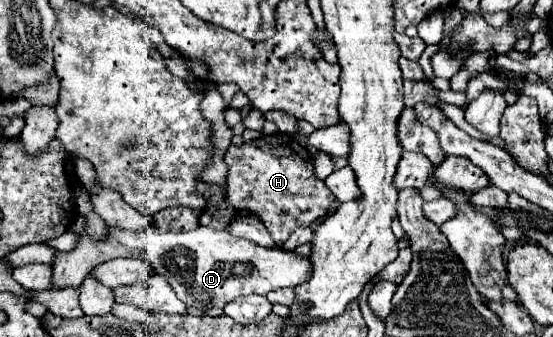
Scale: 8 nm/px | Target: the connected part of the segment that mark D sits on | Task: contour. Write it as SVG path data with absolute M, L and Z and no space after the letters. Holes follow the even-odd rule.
M78 215L70 225L70 231L78 233L78 245L62 253L58 251L54 257L54 289L74 287L78 289L92 267L116 259L116 257L136 257L146 261L154 273L162 275L178 299L186 307L198 307L206 311L208 307L224 307L228 301L240 295L266 295L270 291L282 287L294 287L308 281L310 275L310 261L306 257L296 257L284 249L264 249L248 239L240 239L230 235L228 231L216 231L210 227L198 227L194 231L160 231L160 229L142 229L142 231L128 231L108 227L108 235L102 241L96 241L86 231L86 219ZM276 261L276 267L270 263Z

